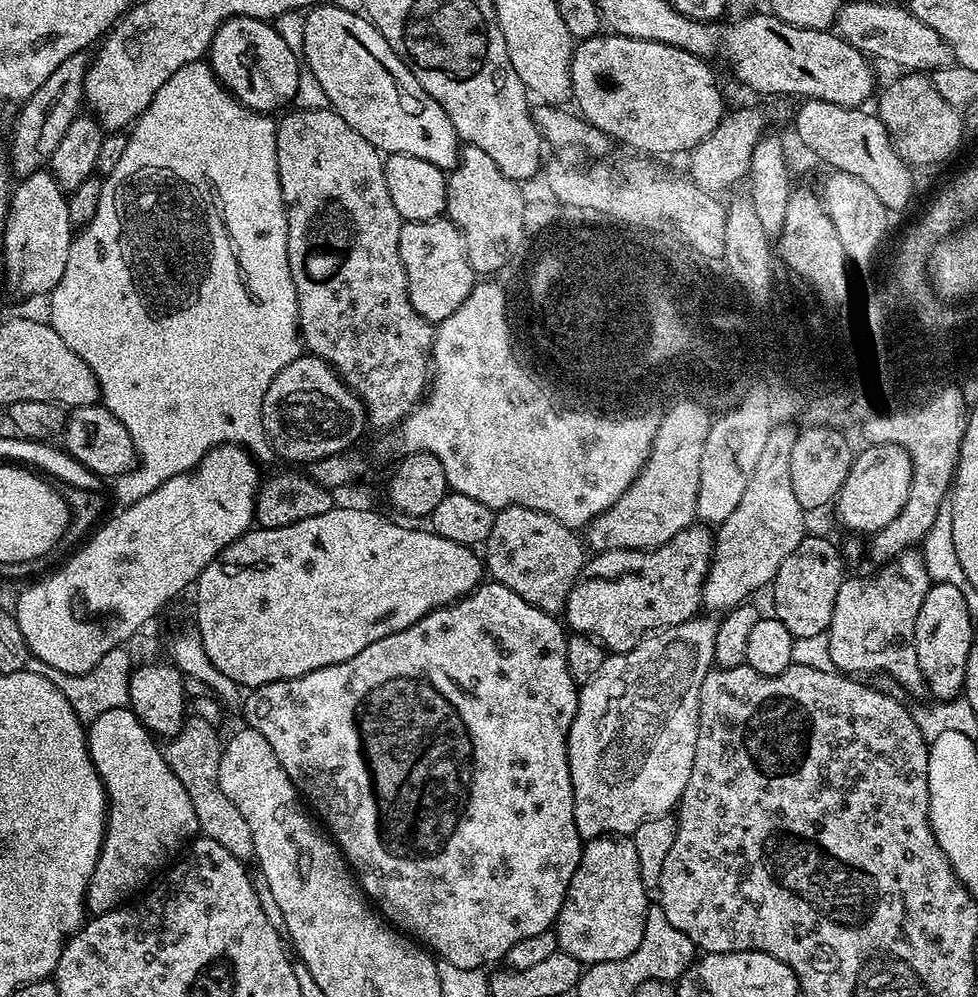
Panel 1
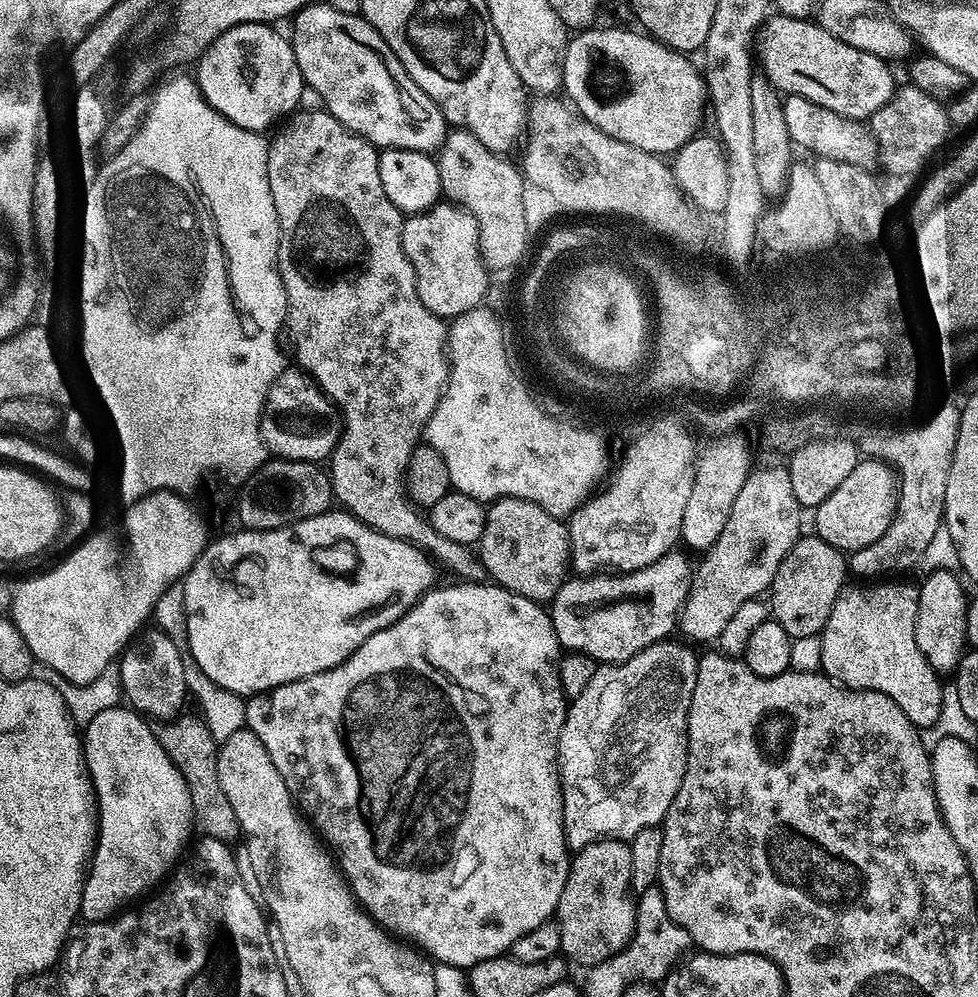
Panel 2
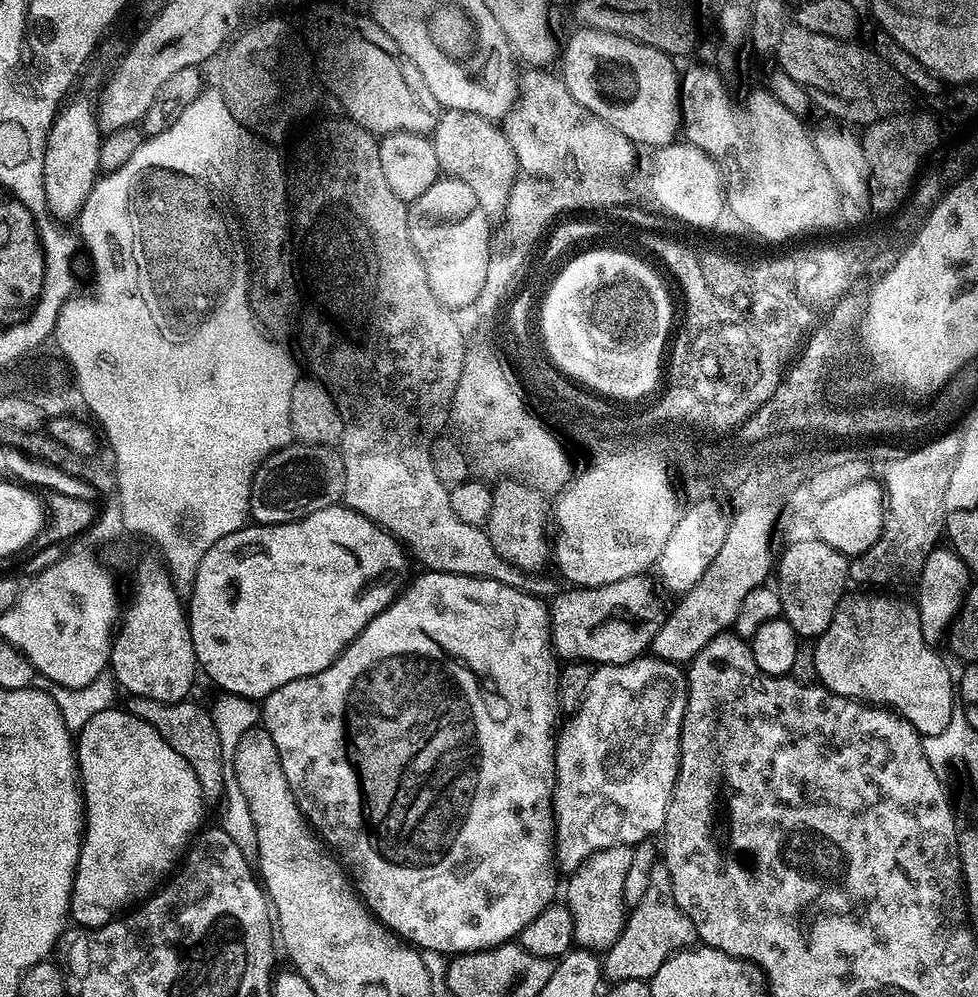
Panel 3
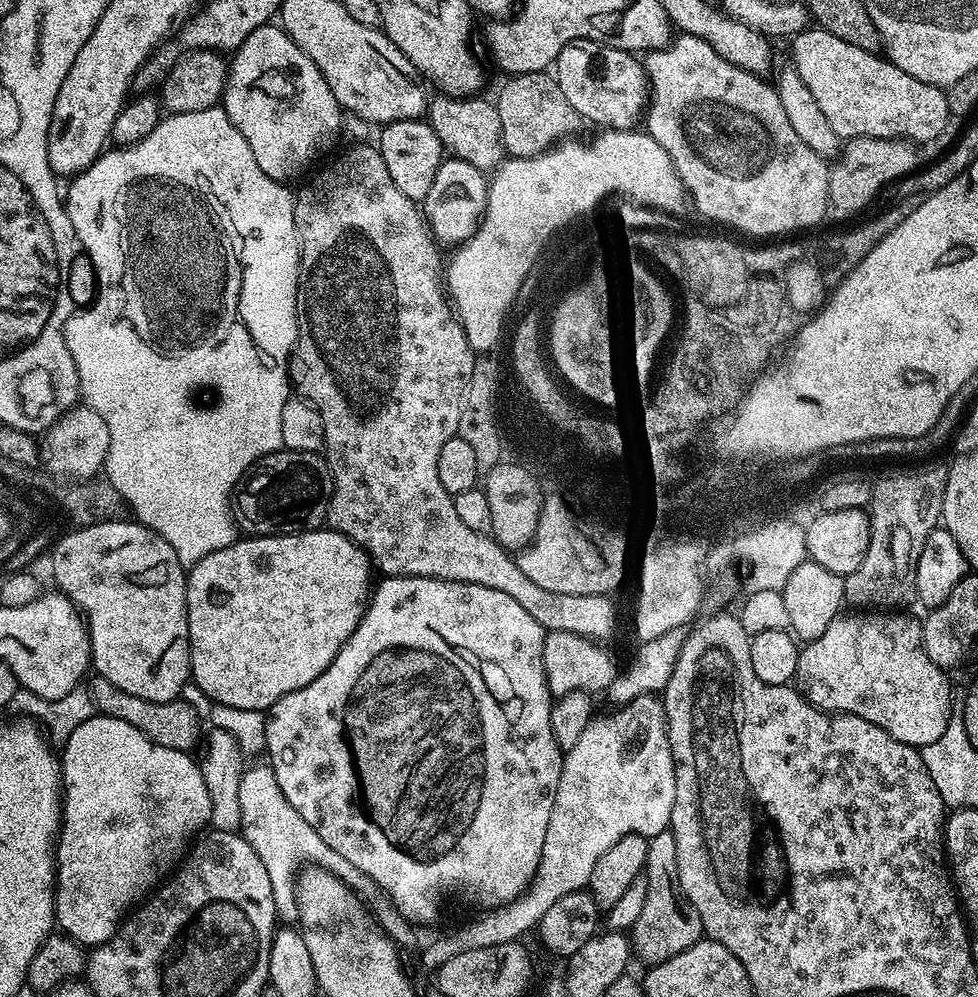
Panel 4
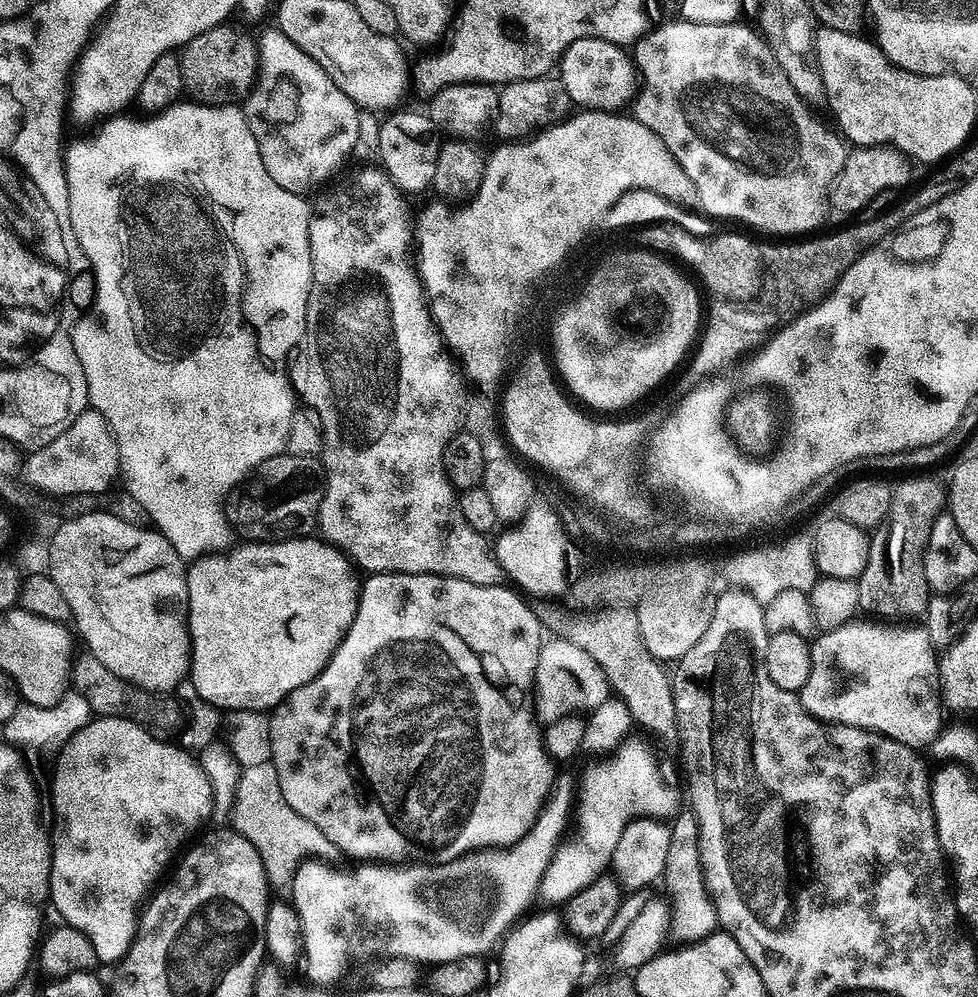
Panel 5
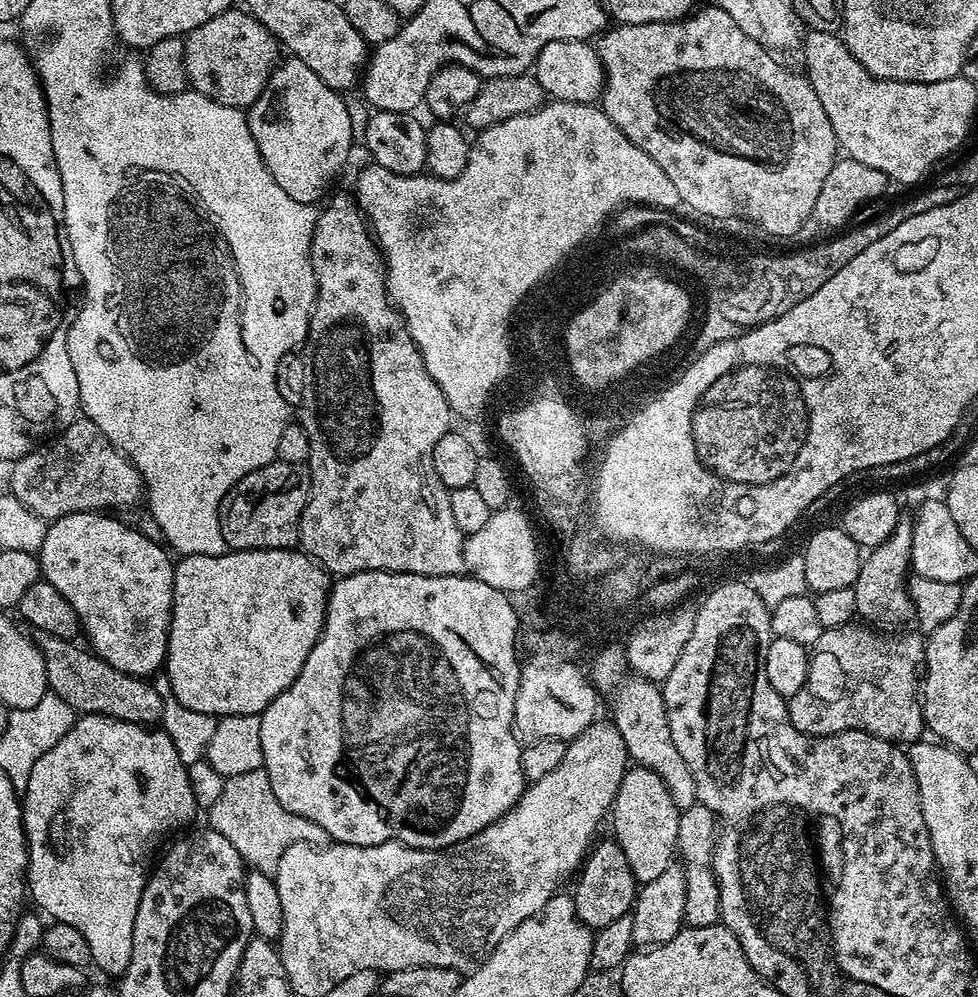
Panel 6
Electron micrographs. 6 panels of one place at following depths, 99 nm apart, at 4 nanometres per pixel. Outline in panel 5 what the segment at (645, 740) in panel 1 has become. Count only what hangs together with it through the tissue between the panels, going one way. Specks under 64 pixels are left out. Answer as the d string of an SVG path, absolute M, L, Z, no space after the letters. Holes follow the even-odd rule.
M625 739L615 751L597 759L600 760L597 764L590 765L581 774L576 808L574 804L576 833L568 841L557 843L540 878L538 896L548 903L545 905L562 906L574 894L603 877L612 863L614 846L618 846L618 838L631 820L677 815L676 792L664 781L655 754L642 741L632 739Z

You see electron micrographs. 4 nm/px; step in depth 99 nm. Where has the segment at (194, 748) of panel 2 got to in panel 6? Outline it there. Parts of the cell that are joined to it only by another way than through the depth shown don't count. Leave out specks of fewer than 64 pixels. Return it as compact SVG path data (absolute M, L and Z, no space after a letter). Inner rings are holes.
M36 632L34 639L46 666L49 693L62 698L62 702L66 702L77 714L109 716L145 726L161 723L165 697L160 696L158 689L151 688L147 679L110 666L95 652L87 647L79 648L72 640L60 640L48 632Z

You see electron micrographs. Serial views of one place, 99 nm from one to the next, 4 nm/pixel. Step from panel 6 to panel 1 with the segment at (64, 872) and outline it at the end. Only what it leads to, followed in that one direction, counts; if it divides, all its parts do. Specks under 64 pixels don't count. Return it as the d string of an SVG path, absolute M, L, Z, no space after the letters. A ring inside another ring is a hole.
M131 707L106 710L86 735L96 773L108 793L104 845L88 883L86 901L87 911L101 916L131 901L145 887L143 884L197 835L198 818L194 806L190 806L186 786L178 782L158 744L156 748L153 733L132 713Z

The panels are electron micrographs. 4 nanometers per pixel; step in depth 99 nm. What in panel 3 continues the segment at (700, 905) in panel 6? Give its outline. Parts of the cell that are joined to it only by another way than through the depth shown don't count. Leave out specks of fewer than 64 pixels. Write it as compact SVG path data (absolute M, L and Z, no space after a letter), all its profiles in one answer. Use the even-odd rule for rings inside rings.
M653 878L650 890L638 902L636 908L627 913L624 929L611 948L607 949L602 968L609 981L647 980L672 956L673 952L682 952L685 948L695 945L698 937L694 922L688 919L680 907L676 905L672 883L666 878Z

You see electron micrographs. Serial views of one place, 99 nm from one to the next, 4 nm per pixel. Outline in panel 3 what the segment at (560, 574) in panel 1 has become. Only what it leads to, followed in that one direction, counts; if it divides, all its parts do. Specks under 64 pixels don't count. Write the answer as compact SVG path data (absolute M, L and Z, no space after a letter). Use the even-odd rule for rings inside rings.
M504 478L500 485L492 488L492 501L490 502L490 518L486 525L486 531L496 553L506 562L510 562L521 572L529 574L539 573L540 567L550 560L550 504L545 493L532 488L523 480Z

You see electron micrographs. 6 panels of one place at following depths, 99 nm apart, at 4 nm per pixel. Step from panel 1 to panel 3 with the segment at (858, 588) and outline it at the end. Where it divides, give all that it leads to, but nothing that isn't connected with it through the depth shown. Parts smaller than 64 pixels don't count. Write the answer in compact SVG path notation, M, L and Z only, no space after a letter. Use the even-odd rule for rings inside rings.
M868 594L872 596L845 595L841 600L830 626L815 641L811 649L817 678L823 687L834 694L865 704L894 710L916 727L921 737L944 736L948 731L952 708L958 703L954 687L954 672L935 652L933 645L922 634L920 610L908 600L895 600L892 594Z

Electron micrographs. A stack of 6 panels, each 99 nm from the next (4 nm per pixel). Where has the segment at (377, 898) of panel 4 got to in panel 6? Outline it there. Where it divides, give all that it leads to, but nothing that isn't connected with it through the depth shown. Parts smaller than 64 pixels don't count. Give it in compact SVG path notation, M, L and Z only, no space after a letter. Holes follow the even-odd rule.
M263 767L227 777L211 803L207 827L222 834L222 838L227 838L243 860L255 871L265 872L267 876L275 877L278 862L290 846L312 844L315 848L326 848L330 843L322 826L286 810L286 806L274 798L270 778L264 773Z

